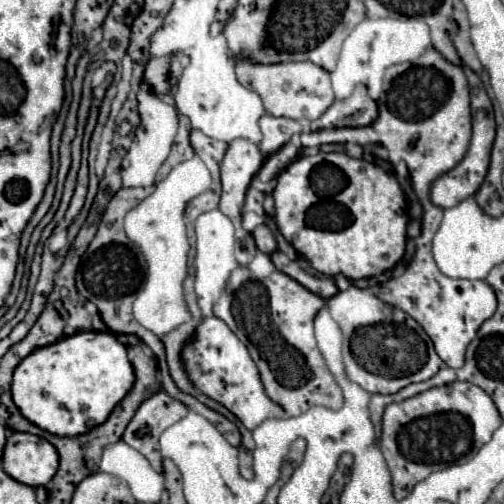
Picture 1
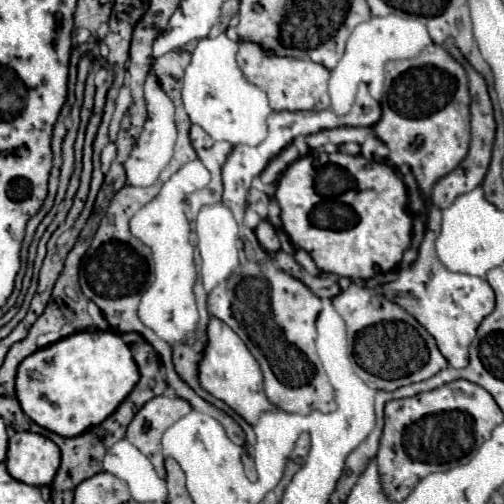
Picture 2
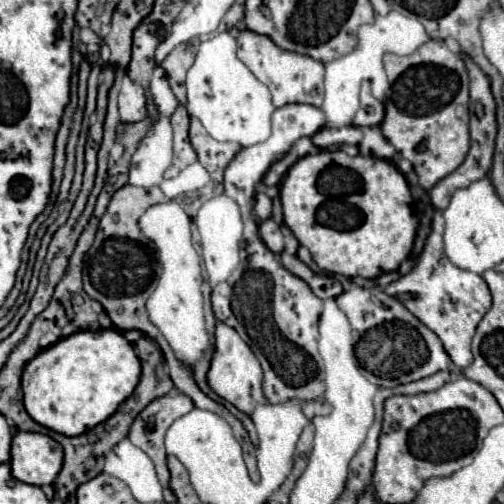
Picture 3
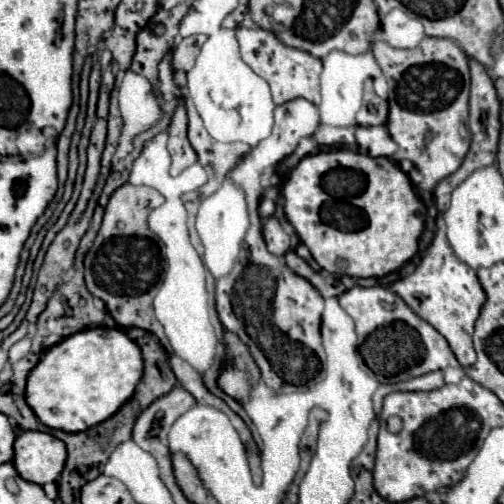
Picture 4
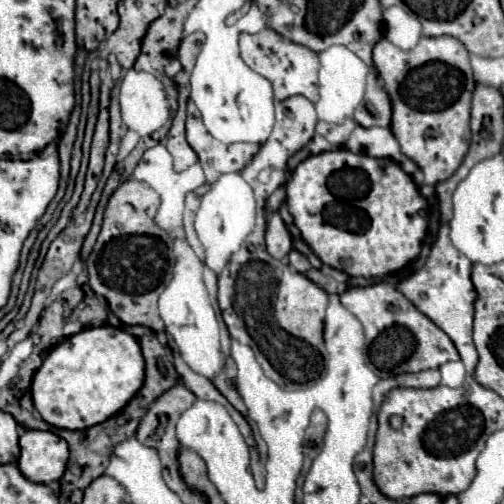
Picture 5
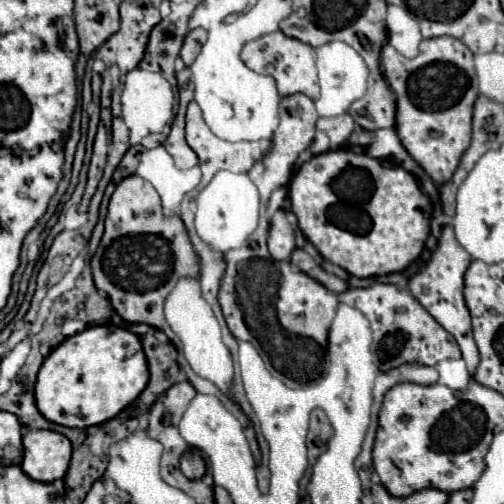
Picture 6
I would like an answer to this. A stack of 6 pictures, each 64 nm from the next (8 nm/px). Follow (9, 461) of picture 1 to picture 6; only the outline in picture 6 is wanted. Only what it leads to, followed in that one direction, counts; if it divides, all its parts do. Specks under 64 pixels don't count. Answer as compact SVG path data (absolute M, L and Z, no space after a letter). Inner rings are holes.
M28 430L24 434L22 470L40 482L64 478L72 456L72 444L54 430Z

